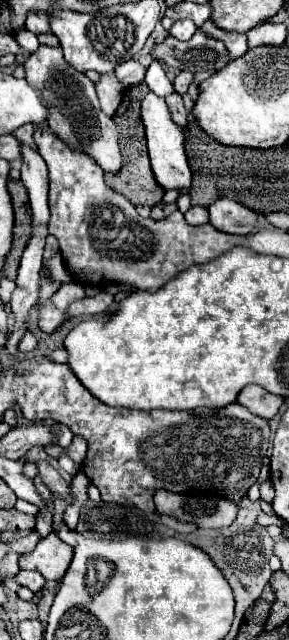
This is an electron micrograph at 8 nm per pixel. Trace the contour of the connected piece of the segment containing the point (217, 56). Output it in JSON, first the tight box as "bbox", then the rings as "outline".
{"bbox":[152,29,232,73],"outline":[[[198,29],[190,41],[176,41],[174,37],[168,37],[164,43],[154,45],[152,59],[192,73],[214,73],[232,61],[226,45],[208,37],[202,29]]]}

